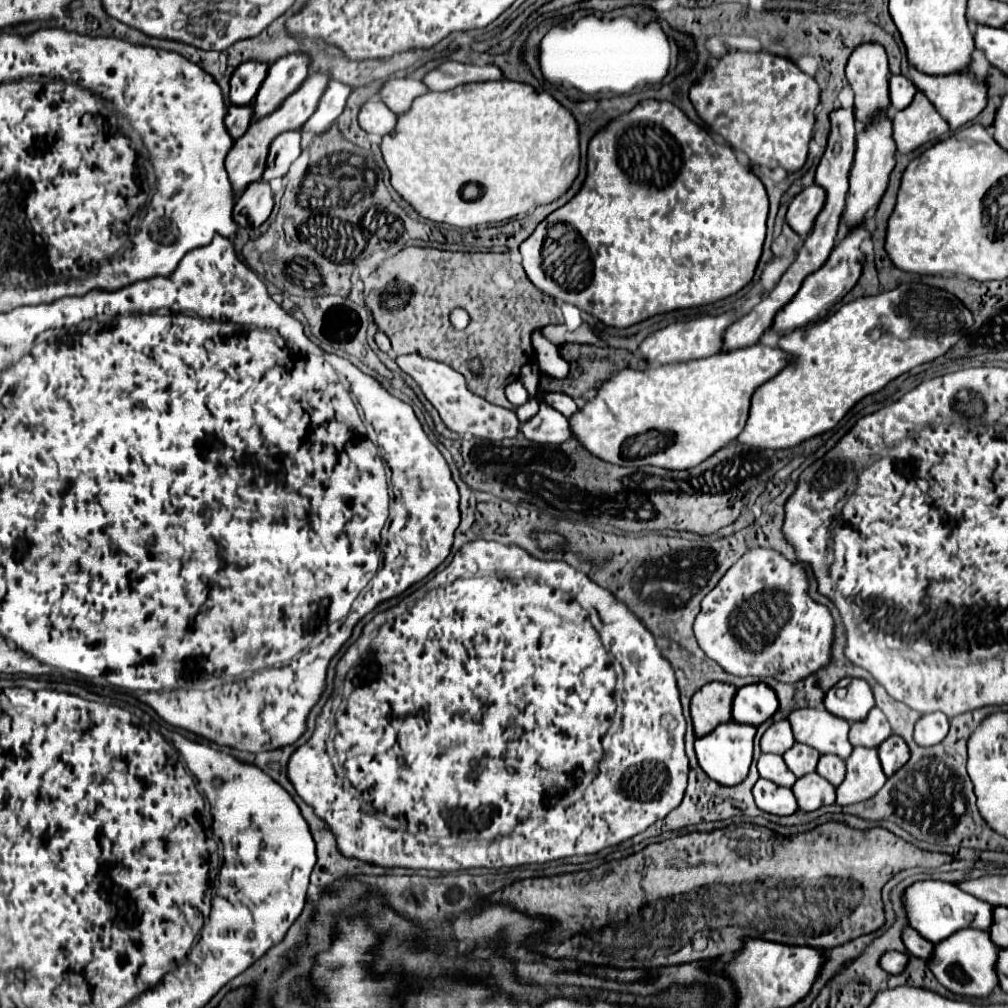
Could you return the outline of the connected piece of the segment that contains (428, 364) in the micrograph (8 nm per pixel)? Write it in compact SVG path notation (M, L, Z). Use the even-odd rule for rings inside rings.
M410 353L410 355L398 355L396 357L398 367L408 373L424 391L426 399L436 407L436 411L440 413L442 421L446 423L446 427L454 433L472 433L476 437L484 437L484 439L506 439L506 437L516 437L518 435L518 417L516 413L492 405L482 397L474 397L468 387L466 381L460 373L456 373L452 367L434 361L434 359L426 359L420 357L418 353Z

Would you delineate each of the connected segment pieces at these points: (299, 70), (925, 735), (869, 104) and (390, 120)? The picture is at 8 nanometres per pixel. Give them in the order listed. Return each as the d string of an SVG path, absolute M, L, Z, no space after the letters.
M304 53L286 55L274 61L256 95L254 117L264 117L270 115L274 109L278 109L278 105L288 95L292 95L308 77L308 67L310 67L310 57Z
M940 711L922 715L914 729L914 741L922 747L940 743L948 733L948 717Z
M862 43L862 47L856 47L846 63L846 77L856 95L854 97L854 113L856 113L858 121L868 125L878 113L888 111L888 107L890 107L890 97L888 97L890 69L888 69L886 51L880 43Z
M366 101L364 107L358 113L358 123L360 127L376 137L382 137L390 133L396 125L396 113L392 113L382 101Z

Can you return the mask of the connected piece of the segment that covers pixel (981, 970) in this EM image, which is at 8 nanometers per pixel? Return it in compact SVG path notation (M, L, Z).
M956 931L950 939L934 945L934 955L926 961L934 977L952 993L968 997L986 997L998 987L994 963L998 957L998 947L990 941L988 931Z

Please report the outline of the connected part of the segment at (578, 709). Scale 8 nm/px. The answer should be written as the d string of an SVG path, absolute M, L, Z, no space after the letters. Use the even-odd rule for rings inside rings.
M474 541L464 545L454 555L450 567L432 577L428 585L420 587L420 591L414 591L396 607L384 611L384 615L376 615L368 623L368 627L370 629L364 631L362 639L358 639L352 649L348 649L348 653L338 665L338 677L344 679L338 681L340 685L344 685L342 697L334 697L332 701L328 701L322 717L316 723L312 739L294 751L288 767L290 781L294 783L298 795L310 807L314 807L320 819L330 823L330 829L338 839L338 849L342 851L342 855L356 857L360 861L382 867L434 871L458 871L470 867L512 869L572 855L594 855L604 847L616 845L624 839L634 837L636 833L642 833L652 823L664 819L672 809L680 805L686 791L688 757L684 753L686 721L682 715L674 671L670 663L662 659L652 633L642 627L642 621L636 619L624 603L616 601L610 591L598 587L582 571L576 571L568 563L538 561L516 545L508 547L490 541ZM600 636L602 641L611 641L610 651L614 656L614 667ZM612 693L615 697L622 697L624 701L624 709L620 702L616 711L616 714L621 714L622 710L622 727L612 735L610 747L604 753L602 737L606 735L616 709ZM596 765L598 773L588 783L584 777L586 773L594 771Z

